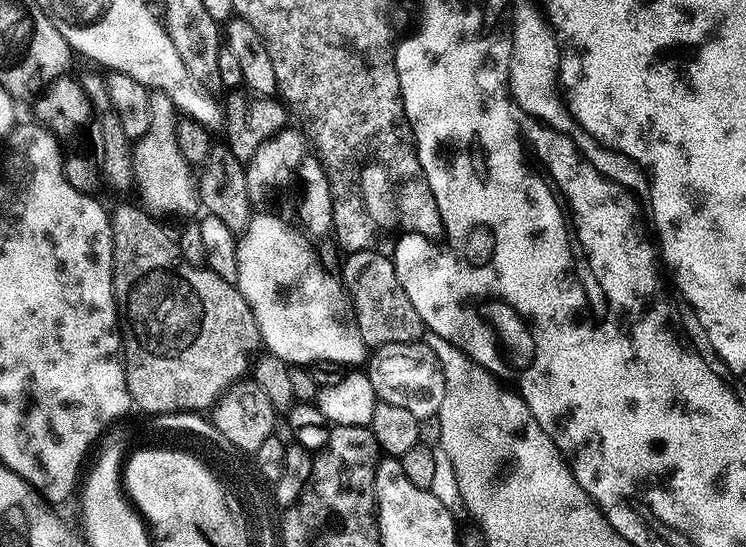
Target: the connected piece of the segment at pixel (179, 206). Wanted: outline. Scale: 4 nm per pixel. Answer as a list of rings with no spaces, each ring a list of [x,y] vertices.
[[[155,90],[149,91],[148,97],[150,98],[150,114],[152,115],[150,118],[150,130],[146,130],[146,134],[140,140],[135,141],[132,150],[132,165],[134,166],[134,174],[136,175],[134,181],[135,187],[137,189],[140,187],[140,196],[144,199],[142,201],[143,207],[149,213],[159,214],[161,217],[195,217],[202,208],[200,193],[198,191],[198,180],[196,176],[192,177],[192,172],[194,172],[193,165],[188,164],[186,158],[182,158],[182,150],[178,146],[178,130],[176,129],[178,113],[176,107],[174,106],[174,102],[170,102],[170,98],[161,92]]]

